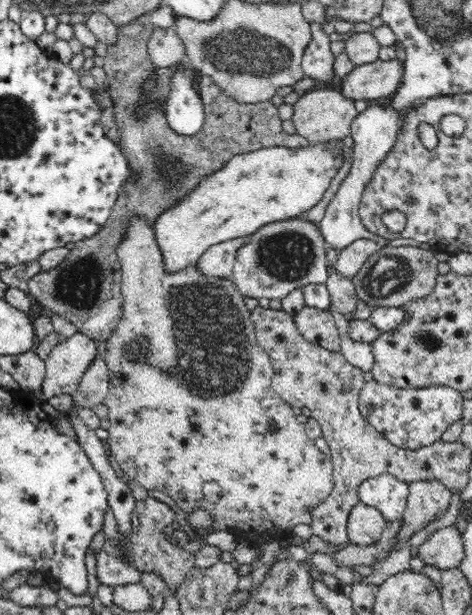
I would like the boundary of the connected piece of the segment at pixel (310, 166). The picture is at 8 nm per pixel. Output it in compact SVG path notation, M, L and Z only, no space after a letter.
M343 141L341 143L329 143L329 145L309 145L307 149L285 149L285 147L271 147L271 149L259 149L253 153L241 153L235 155L223 169L209 175L191 191L191 195L183 197L181 203L167 209L159 219L155 221L153 229L157 235L159 249L163 253L163 265L167 273L175 273L179 269L195 267L203 253L209 247L215 247L217 243L249 237L261 227L269 223L279 223L285 219L297 219L303 211L311 211L321 197L327 193L331 181L339 173L343 165Z

